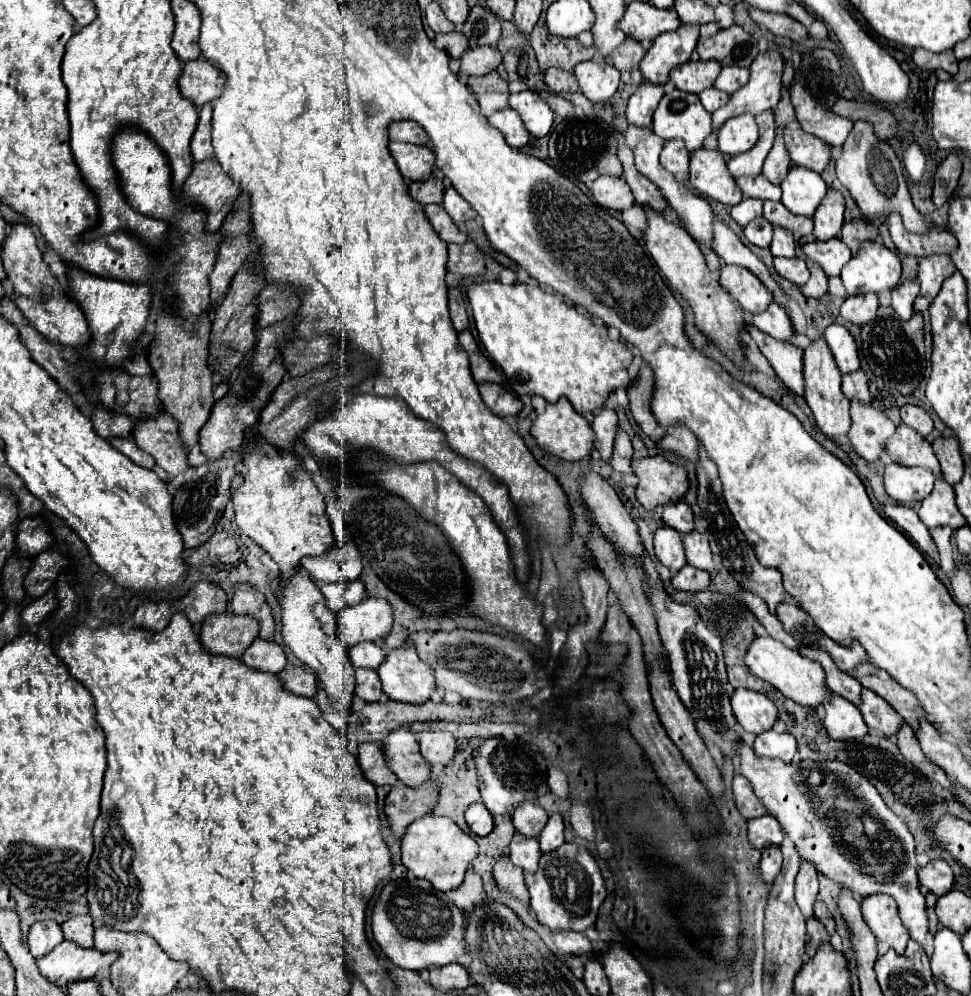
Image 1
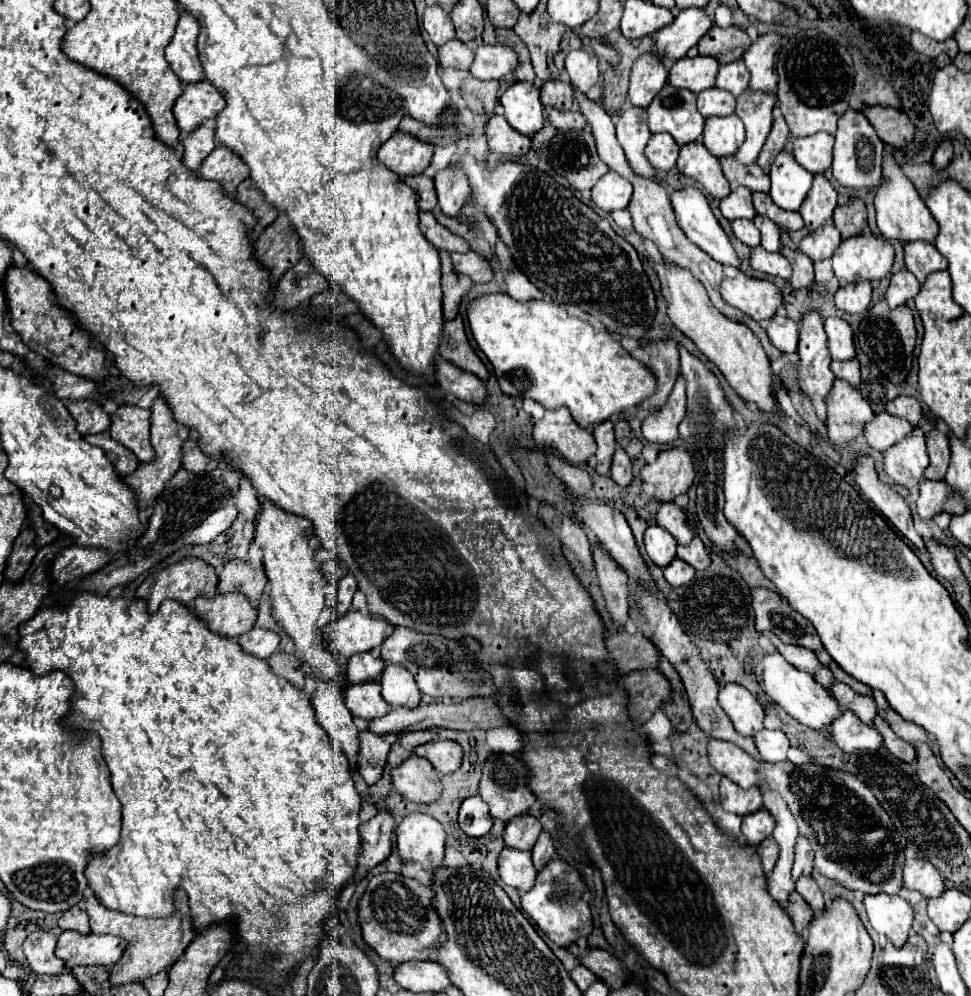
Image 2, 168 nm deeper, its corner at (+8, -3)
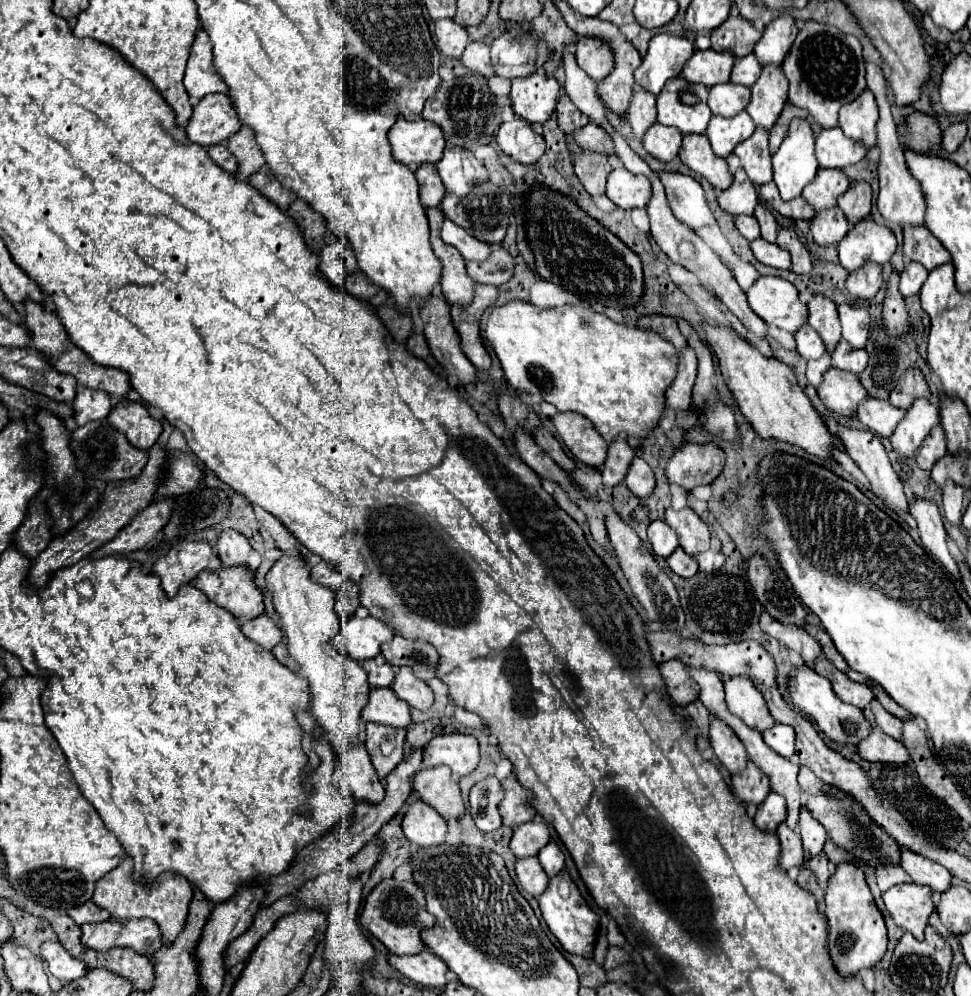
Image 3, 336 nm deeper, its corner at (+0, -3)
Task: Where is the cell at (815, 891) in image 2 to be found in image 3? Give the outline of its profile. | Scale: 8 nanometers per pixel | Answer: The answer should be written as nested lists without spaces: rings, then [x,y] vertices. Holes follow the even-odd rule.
[[[824,852],[820,856],[814,856],[814,858],[806,860],[804,868],[808,868],[816,876],[820,888],[826,888],[826,884],[830,880],[830,868],[828,868],[828,858],[826,858]]]

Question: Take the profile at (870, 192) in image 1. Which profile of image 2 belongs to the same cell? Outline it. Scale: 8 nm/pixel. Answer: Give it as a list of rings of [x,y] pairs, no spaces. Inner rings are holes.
[[[848,108],[840,116],[836,130],[834,162],[832,162],[834,178],[848,188],[876,188],[882,182],[882,154],[884,142],[876,136],[876,130],[868,122],[868,118],[860,110]]]

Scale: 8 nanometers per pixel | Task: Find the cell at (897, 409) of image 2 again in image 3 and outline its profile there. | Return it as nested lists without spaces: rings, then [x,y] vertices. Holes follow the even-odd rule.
[[[910,368],[900,378],[900,382],[896,384],[896,388],[890,392],[888,400],[890,400],[892,406],[908,410],[912,406],[912,400],[918,400],[918,398],[930,400],[932,394],[930,394],[930,388],[928,388],[922,372],[918,368]]]

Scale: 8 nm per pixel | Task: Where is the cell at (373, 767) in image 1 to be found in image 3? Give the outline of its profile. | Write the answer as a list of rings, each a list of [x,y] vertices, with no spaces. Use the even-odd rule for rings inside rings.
[[[366,726],[366,750],[372,758],[372,764],[382,778],[386,778],[404,758],[404,740],[406,730],[402,728],[384,728],[384,726]]]

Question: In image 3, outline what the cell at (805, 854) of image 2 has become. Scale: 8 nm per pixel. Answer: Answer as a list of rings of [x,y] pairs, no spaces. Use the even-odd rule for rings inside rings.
[[[804,808],[800,812],[800,834],[802,834],[802,842],[804,842],[804,858],[808,860],[812,856],[818,856],[826,842],[826,830]]]

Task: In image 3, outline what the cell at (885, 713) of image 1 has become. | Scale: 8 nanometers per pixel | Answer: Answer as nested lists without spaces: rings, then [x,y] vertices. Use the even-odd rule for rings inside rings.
[[[820,656],[816,660],[816,666],[814,670],[822,676],[826,676],[832,686],[834,686],[834,692],[840,696],[840,700],[848,702],[848,704],[854,704],[858,708],[866,708],[870,704],[870,700],[874,698],[874,692],[870,690],[870,686],[866,684],[858,684],[858,682],[852,682],[846,674],[842,674],[830,660],[826,660],[824,656]]]

